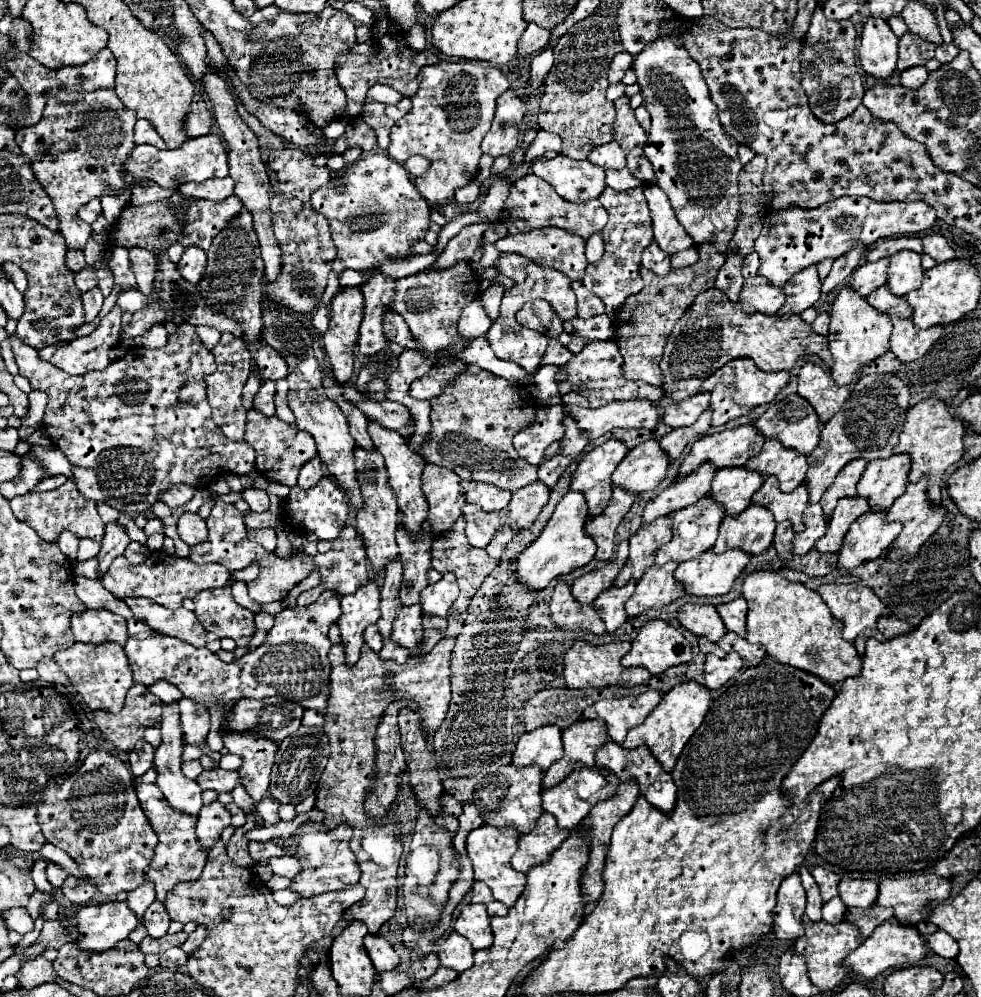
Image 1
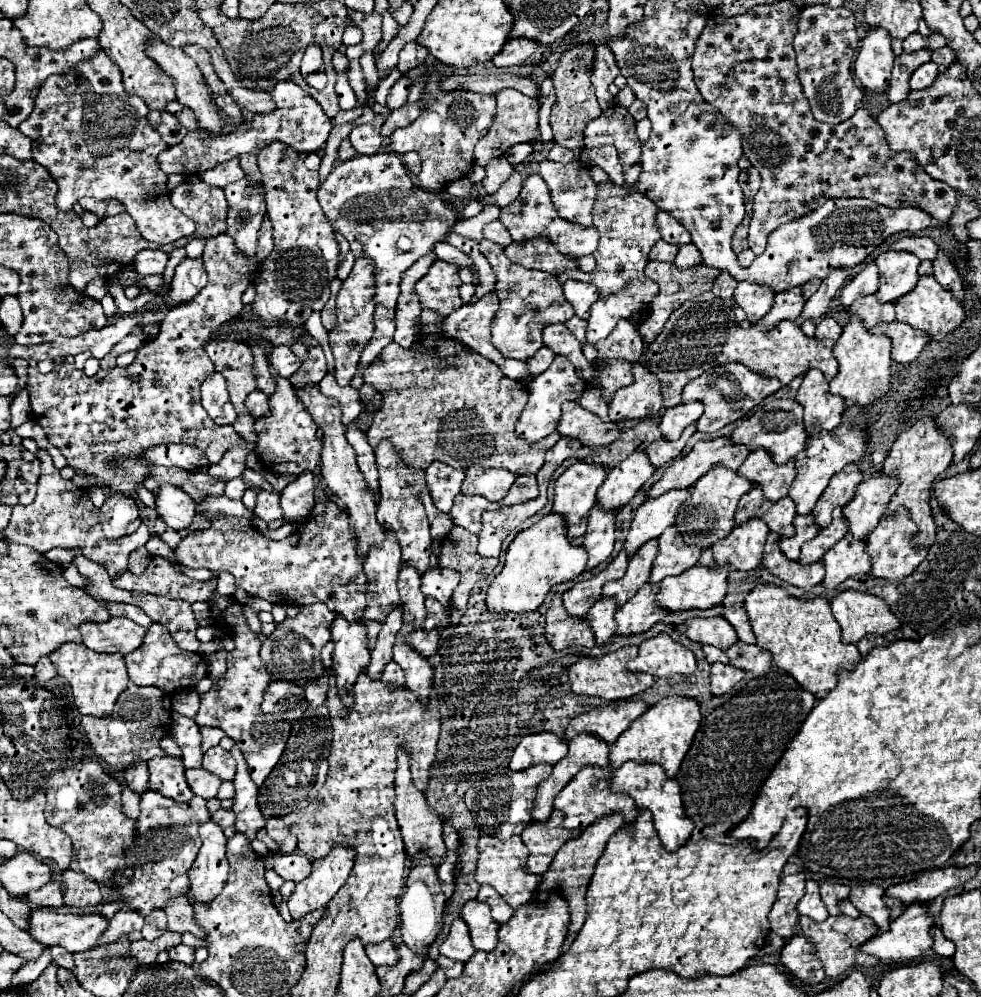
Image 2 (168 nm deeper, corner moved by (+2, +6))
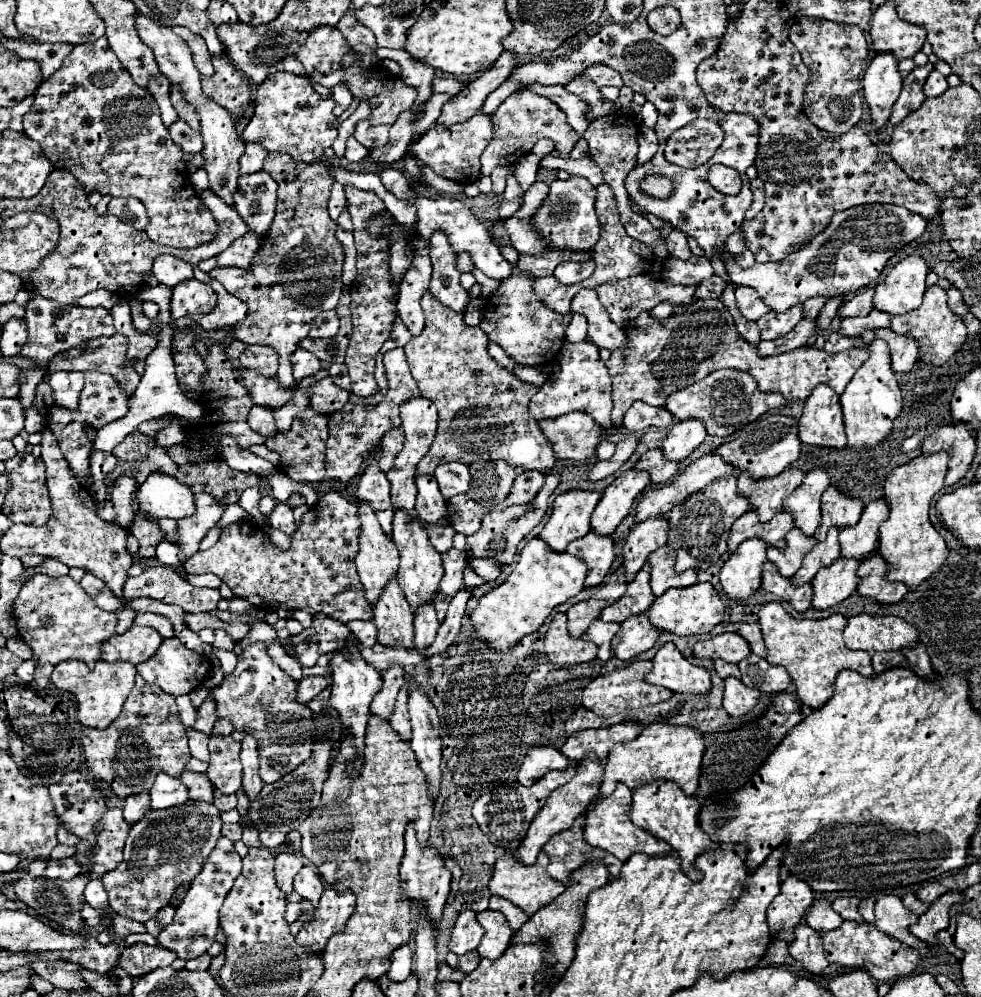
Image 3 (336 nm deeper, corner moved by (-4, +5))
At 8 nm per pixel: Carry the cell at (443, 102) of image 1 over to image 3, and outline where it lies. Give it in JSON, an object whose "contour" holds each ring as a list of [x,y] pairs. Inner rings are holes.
{"contour":[[[478,111],[476,115],[472,115],[472,119],[456,123],[452,127],[440,127],[440,123],[436,123],[432,129],[428,129],[424,135],[410,143],[410,151],[436,175],[452,179],[460,185],[468,185],[480,177],[480,155],[486,149],[492,135],[494,135],[492,115],[484,115],[482,111]]]}

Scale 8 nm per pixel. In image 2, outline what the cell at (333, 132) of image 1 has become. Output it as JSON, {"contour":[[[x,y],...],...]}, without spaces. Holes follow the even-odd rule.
{"contour":[[[276,82],[276,86],[268,90],[268,94],[276,104],[272,112],[254,114],[250,120],[242,122],[238,128],[234,128],[230,134],[224,134],[222,138],[198,138],[196,130],[188,132],[182,144],[172,146],[160,154],[160,168],[166,174],[204,174],[218,162],[226,162],[242,154],[258,154],[274,140],[292,146],[298,154],[320,150],[332,130],[332,120],[322,112],[320,104],[294,82]]]}

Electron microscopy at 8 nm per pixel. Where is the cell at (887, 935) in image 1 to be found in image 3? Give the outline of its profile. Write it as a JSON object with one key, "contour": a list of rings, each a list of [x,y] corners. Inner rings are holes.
{"contour":[[[944,893],[936,903],[930,905],[930,909],[918,917],[918,923],[910,927],[910,933],[928,943],[930,947],[936,945],[936,933],[948,927],[948,909],[952,903],[962,903],[960,893]]]}

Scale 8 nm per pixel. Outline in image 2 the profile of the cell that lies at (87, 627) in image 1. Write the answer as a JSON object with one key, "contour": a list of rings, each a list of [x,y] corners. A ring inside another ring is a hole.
{"contour":[[[110,618],[110,622],[80,626],[84,644],[94,652],[106,652],[106,654],[134,652],[142,644],[146,632],[148,630],[144,626],[138,626],[128,618]]]}

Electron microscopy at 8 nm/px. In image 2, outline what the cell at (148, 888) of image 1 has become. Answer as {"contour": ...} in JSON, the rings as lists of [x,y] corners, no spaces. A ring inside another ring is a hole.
{"contour":[[[122,902],[120,910],[114,914],[114,918],[110,918],[106,934],[102,934],[102,938],[98,938],[98,946],[114,944],[114,942],[118,942],[120,936],[130,934],[132,930],[142,930],[142,926],[144,926],[144,918]]]}

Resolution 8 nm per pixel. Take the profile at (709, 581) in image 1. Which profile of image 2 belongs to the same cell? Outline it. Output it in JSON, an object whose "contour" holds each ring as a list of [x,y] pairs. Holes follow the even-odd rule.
{"contour":[[[694,566],[678,578],[664,578],[656,594],[656,604],[668,612],[706,610],[722,604],[726,596],[726,576],[730,570]]]}

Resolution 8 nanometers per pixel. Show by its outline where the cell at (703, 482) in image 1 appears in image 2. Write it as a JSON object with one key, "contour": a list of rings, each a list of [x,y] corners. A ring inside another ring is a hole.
{"contour":[[[690,488],[686,490],[670,490],[658,498],[646,500],[638,510],[630,524],[624,550],[628,558],[632,558],[642,544],[652,538],[658,538],[668,526],[674,524],[676,512],[680,504],[690,496]]]}

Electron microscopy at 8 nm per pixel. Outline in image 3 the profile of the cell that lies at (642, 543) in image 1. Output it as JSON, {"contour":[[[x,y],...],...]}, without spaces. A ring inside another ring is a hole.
{"contour":[[[648,563],[636,573],[634,581],[628,583],[628,589],[626,593],[622,595],[620,601],[608,605],[604,611],[602,611],[602,619],[604,621],[616,621],[616,623],[622,623],[624,619],[632,617],[632,615],[638,615],[642,611],[646,611],[652,603],[654,603],[654,595],[652,595],[652,589],[650,589],[650,567]]]}

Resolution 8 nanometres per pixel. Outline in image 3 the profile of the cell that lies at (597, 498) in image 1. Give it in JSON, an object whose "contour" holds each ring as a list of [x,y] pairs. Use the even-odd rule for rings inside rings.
{"contour":[[[568,489],[556,495],[552,517],[544,525],[540,537],[550,543],[554,551],[566,551],[568,543],[590,531],[590,517],[600,501],[600,495],[600,491],[584,489]]]}

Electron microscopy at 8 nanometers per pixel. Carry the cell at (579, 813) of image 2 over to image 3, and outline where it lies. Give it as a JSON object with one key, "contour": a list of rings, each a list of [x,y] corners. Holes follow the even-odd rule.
{"contour":[[[618,783],[614,793],[608,797],[594,799],[588,807],[586,815],[586,827],[584,827],[584,841],[590,843],[592,847],[600,847],[612,855],[616,855],[620,861],[626,861],[632,853],[648,853],[648,855],[664,855],[670,851],[670,845],[664,843],[662,839],[656,839],[652,833],[636,827],[630,821],[630,803],[632,803],[632,791],[624,787],[624,783]]]}

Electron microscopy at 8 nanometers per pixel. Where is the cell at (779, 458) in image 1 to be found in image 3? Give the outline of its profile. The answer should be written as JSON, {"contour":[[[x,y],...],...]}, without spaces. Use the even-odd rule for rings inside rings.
{"contour":[[[786,469],[772,479],[752,479],[748,471],[742,471],[738,475],[738,491],[750,499],[752,507],[758,511],[758,519],[768,521],[782,511],[786,497],[802,479],[804,473],[800,469]]]}

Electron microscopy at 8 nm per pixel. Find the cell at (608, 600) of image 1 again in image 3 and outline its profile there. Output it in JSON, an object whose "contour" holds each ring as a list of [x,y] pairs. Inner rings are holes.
{"contour":[[[596,619],[588,631],[582,635],[582,639],[586,641],[592,641],[598,645],[598,659],[602,661],[608,661],[610,655],[612,655],[612,637],[618,633],[620,629],[620,623],[604,623],[602,619]]]}

